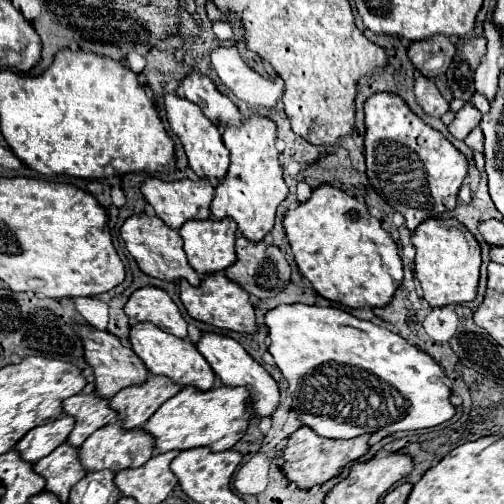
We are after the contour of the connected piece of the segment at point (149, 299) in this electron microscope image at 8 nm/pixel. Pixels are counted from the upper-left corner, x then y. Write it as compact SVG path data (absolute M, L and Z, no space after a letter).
M142 287L134 291L124 305L124 313L132 323L152 323L180 339L186 339L188 323L180 315L176 303L166 291L156 287Z

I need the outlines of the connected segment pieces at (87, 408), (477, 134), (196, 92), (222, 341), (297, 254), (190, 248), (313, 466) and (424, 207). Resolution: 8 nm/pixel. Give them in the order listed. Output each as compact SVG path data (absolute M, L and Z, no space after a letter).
M78 393L70 399L64 401L64 413L76 419L76 425L72 429L72 433L68 435L68 445L72 443L72 447L80 447L96 429L112 423L118 419L116 411L110 409L106 399L100 399L96 393L84 395Z
M478 127L464 139L464 143L466 143L470 149L474 149L474 151L482 151L482 141L484 141L484 135L482 135L482 131L480 131Z
M192 73L182 81L180 91L188 101L196 103L218 129L226 129L230 125L242 125L238 107L226 95L222 95L208 77Z
M204 333L196 347L204 355L204 359L210 363L210 367L214 369L214 373L218 375L222 385L228 385L228 387L246 387L250 391L252 407L254 407L254 413L258 417L264 419L264 417L270 417L276 411L278 401L280 401L278 383L270 377L270 373L260 363L256 363L244 351L244 347L238 341L234 341L230 337L224 337L224 335L216 335L216 333Z
M322 185L314 189L306 203L286 213L284 231L300 273L312 283L316 293L328 301L336 301L346 307L386 307L402 283L402 261L390 233L386 233L380 221L368 213L366 205L338 187Z
M214 219L188 221L186 227L180 229L180 235L184 239L184 253L188 257L188 263L200 277L222 273L224 269L236 263L236 251L234 251L236 223L232 223L230 219L224 219L224 223L216 223Z
M300 427L296 433L292 433L288 437L288 443L284 447L282 459L284 459L284 475L288 477L288 481L296 483L298 489L312 489L314 485L322 485L330 479L334 479L336 475L340 475L342 467L346 467L348 463L360 459L362 455L368 453L368 439L370 435L360 435L354 439L324 439L320 435L316 435L310 427Z
M376 93L364 103L364 123L366 123L366 135L364 135L364 153L366 153L366 167L368 167L368 179L374 191L396 211L400 211L406 219L406 227L414 231L424 219L430 217L442 217L448 211L456 207L458 201L458 189L466 177L468 161L466 157L436 129L426 125L420 117L416 117L410 107L404 103L404 99L396 93Z

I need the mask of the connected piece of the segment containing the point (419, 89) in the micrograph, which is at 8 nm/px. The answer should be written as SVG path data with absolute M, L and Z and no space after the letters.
M416 75L414 93L416 93L416 99L418 99L418 103L420 103L420 107L424 109L426 115L442 117L450 109L448 101L440 95L436 85L428 77L424 77L424 75Z

